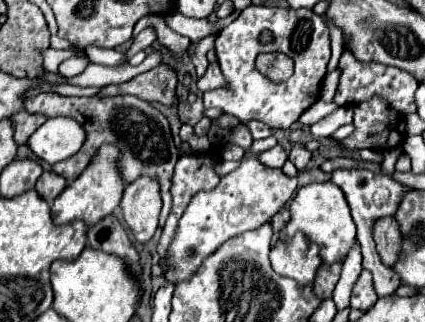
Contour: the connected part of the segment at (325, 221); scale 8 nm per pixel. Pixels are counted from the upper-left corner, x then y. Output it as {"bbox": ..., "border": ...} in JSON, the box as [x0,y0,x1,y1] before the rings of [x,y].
{"bbox":[280,181,356,265],"border":[[[324,181],[324,183],[310,183],[300,187],[296,197],[290,201],[290,213],[292,219],[280,231],[280,239],[290,239],[296,231],[302,231],[308,239],[320,245],[320,257],[324,263],[330,265],[346,257],[348,249],[356,239],[356,225],[348,211],[348,201],[338,185],[334,185],[332,181]]]}

